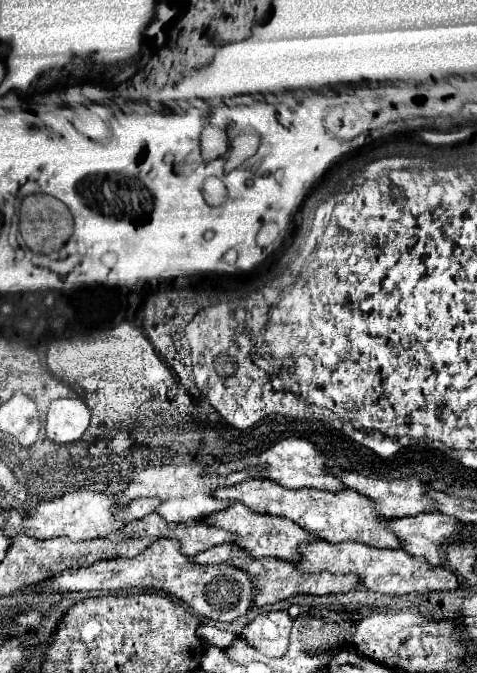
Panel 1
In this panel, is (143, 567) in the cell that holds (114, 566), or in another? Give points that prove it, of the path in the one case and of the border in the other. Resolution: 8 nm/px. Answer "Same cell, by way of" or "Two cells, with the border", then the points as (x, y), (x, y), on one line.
Same cell, by way of (127, 569)

